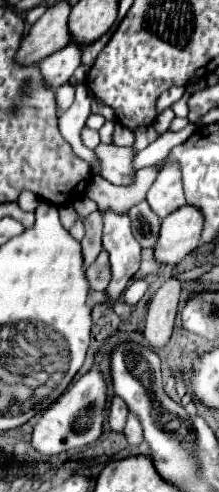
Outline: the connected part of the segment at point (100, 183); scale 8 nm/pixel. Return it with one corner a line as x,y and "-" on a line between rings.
145,167
141,171
135,173
133,183
131,185
113,185
109,181
105,181
103,177
95,175
91,179
91,183
85,189
85,195
91,197
93,201
97,201
99,209
113,209
119,213
127,213
129,207
137,205
139,201
145,199
145,193
149,189
149,185
153,183
153,177
157,177
157,169
153,167

